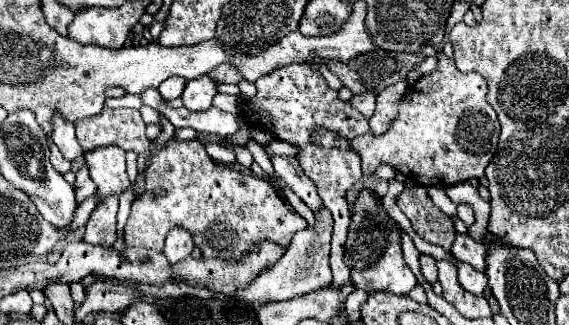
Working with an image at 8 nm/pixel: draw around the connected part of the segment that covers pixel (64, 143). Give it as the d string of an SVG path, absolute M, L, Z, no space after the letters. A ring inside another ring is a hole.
M54 116L52 118L52 124L54 124L54 132L52 132L52 142L58 146L58 150L62 152L62 156L68 160L68 162L74 162L78 156L82 156L82 146L78 144L76 140L76 134L74 134L74 124L72 122L66 122L62 116Z

